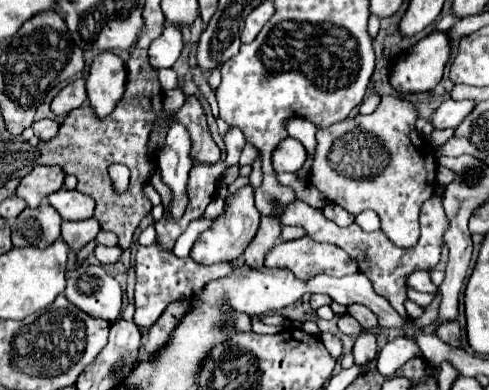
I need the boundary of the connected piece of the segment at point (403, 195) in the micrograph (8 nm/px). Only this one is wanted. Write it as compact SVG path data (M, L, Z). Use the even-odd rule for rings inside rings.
M382 96L380 106L372 114L358 114L354 118L346 118L338 124L332 124L330 128L324 128L322 132L316 132L316 156L310 170L310 184L314 184L330 202L346 208L350 214L358 214L362 210L374 210L380 216L382 232L390 236L392 244L398 248L410 248L418 242L420 236L420 224L418 214L430 196L436 192L436 156L432 152L432 146L418 138L418 132L414 128L414 122L418 120L418 108L404 98L396 96Z

